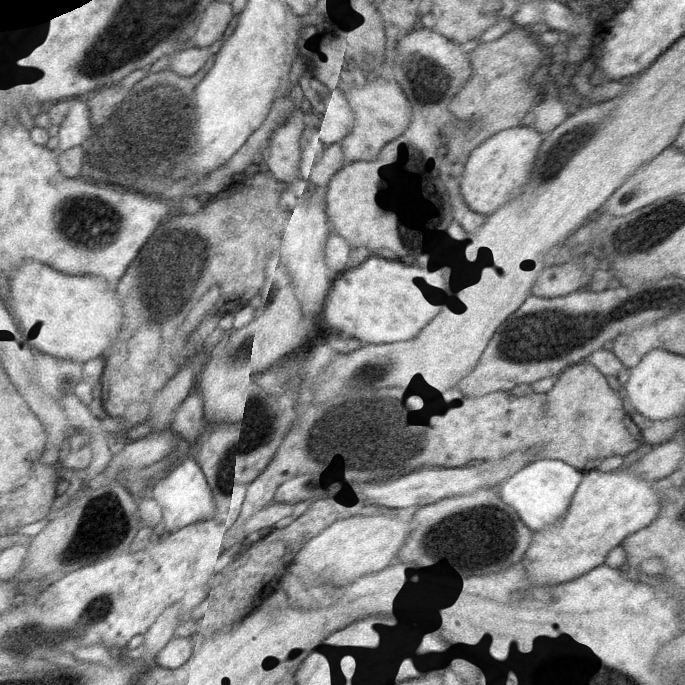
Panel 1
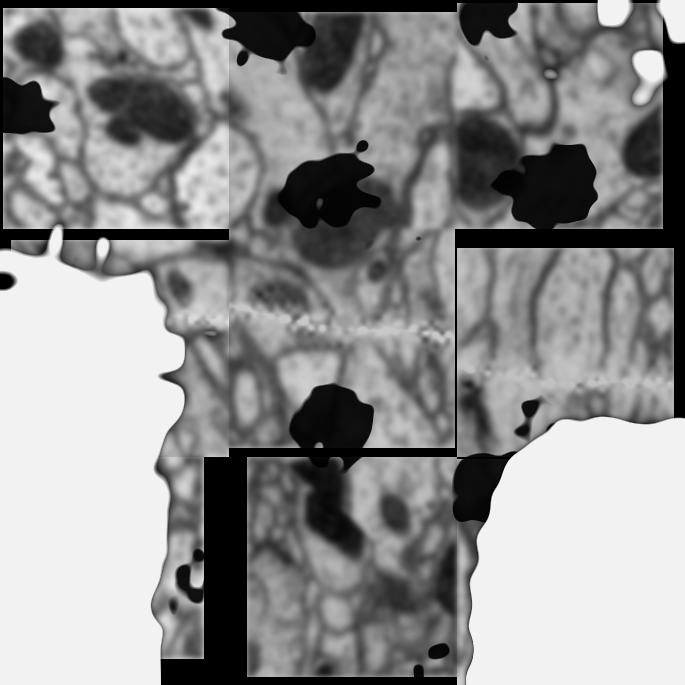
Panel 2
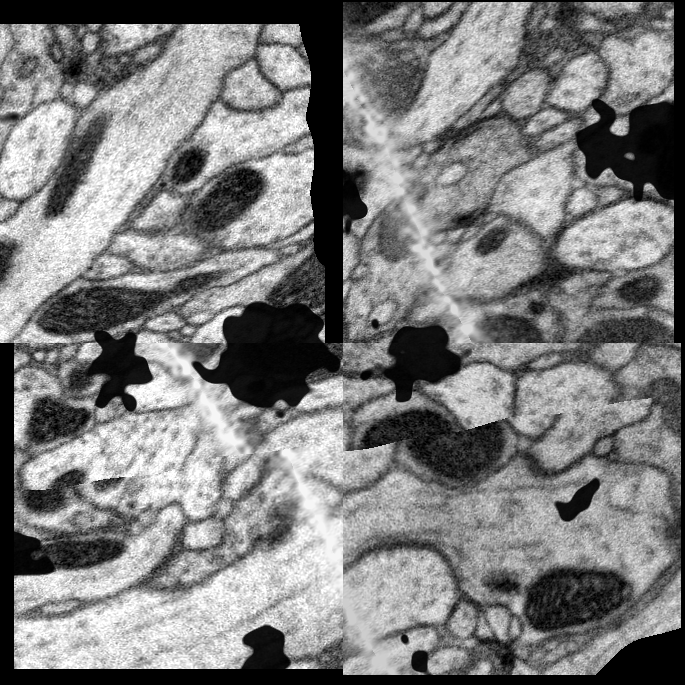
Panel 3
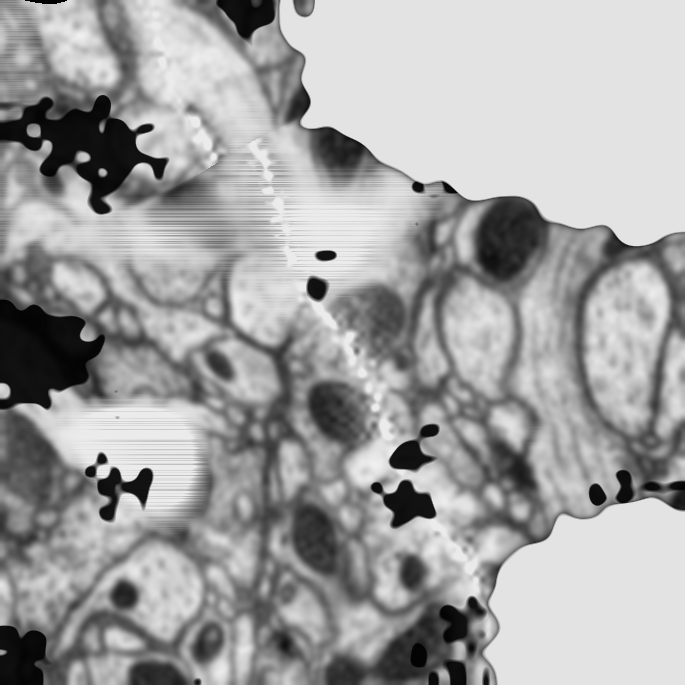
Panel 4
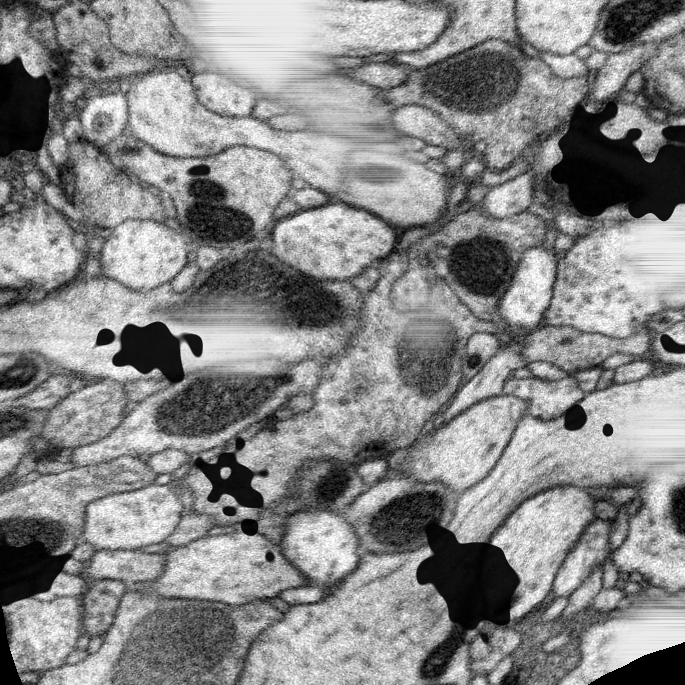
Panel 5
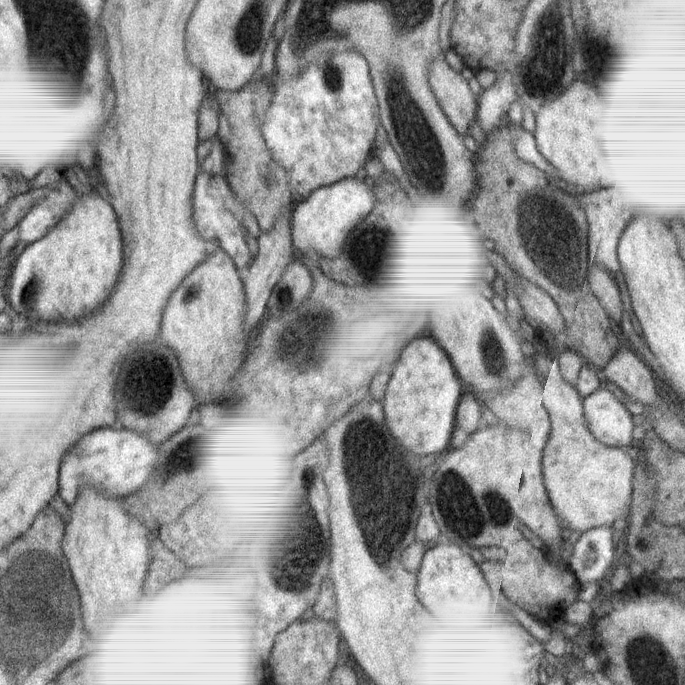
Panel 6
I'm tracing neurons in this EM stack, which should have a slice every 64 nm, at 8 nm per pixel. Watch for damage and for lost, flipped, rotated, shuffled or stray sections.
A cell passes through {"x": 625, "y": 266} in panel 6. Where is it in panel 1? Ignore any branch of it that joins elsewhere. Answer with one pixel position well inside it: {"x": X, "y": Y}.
{"x": 255, "y": 67}

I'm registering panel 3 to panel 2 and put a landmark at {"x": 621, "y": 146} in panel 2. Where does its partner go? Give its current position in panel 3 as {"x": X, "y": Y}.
{"x": 546, "y": 564}

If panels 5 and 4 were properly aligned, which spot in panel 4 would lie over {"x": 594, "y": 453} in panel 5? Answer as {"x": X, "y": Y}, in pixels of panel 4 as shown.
{"x": 589, "y": 449}

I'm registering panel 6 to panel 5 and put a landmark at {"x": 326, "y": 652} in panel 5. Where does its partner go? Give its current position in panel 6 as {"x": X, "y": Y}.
{"x": 8, "y": 466}

